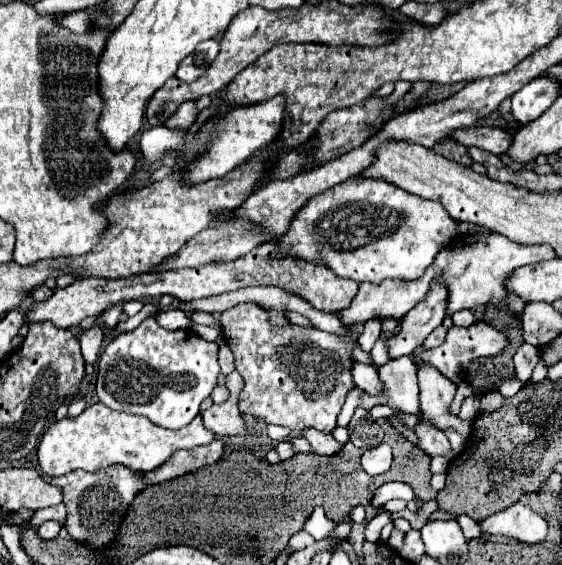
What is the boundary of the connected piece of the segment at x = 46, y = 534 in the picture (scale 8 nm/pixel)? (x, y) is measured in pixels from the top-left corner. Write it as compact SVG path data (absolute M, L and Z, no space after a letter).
M45 521L43 525L37 527L37 535L41 539L53 539L59 533L59 529L61 529L61 525L57 521Z

